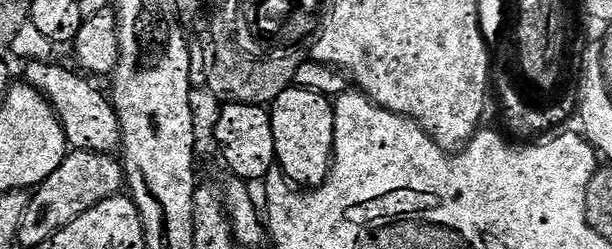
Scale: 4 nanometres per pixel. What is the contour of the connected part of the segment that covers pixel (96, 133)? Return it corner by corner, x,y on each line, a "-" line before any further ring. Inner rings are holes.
56,61
28,63
23,78
31,87
38,89
47,97
49,105
60,119
71,150
97,151
103,155
115,152
122,143
120,119
116,116
116,110
112,108
109,96
105,92
103,95
90,80
75,75
80,73
69,67
59,67

